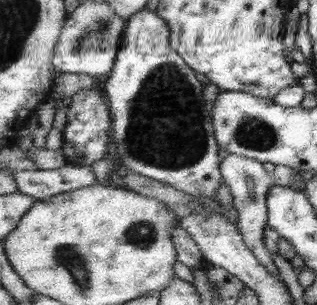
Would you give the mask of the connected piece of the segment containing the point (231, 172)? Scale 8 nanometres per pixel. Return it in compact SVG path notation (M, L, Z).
M228 153L222 160L220 169L224 182L234 198L234 208L239 212L239 229L247 247L263 266L278 276L279 270L273 264L273 258L265 246L265 226L268 226L269 220L267 200L269 190L275 184L275 176L263 168L263 162L237 153Z

